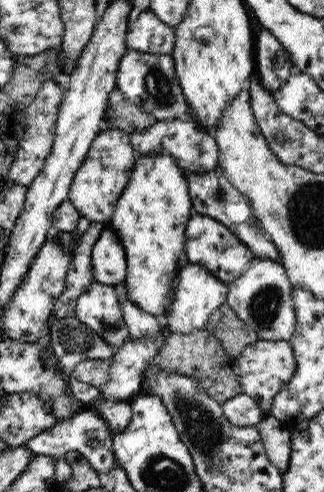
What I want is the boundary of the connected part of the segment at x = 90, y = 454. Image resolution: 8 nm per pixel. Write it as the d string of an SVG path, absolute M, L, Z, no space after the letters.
M84 409L79 415L57 423L54 427L43 431L39 436L24 444L23 447L31 450L35 455L49 455L56 459L67 452L77 451L87 459L89 466L97 472L97 475L103 475L103 473L109 475L115 466L113 452L111 452L112 435L113 432L107 426L107 422L101 419L101 416Z

